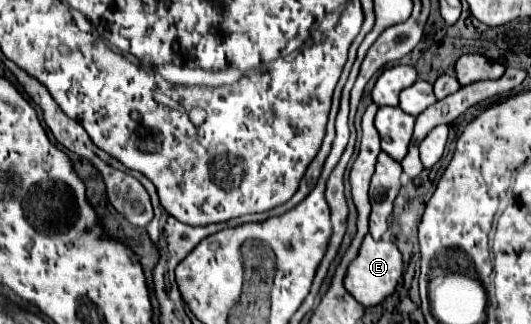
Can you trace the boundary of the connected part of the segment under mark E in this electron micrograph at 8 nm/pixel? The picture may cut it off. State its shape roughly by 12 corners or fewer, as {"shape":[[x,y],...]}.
{"shape":[[366,235],[344,287],[364,307],[396,291],[404,259]]}

